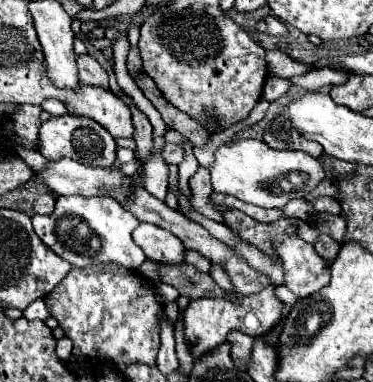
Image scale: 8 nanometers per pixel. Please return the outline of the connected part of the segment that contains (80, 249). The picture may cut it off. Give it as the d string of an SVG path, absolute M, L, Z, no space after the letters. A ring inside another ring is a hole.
M60 196L56 200L56 210L50 216L40 216L34 214L32 216L32 226L36 230L36 234L44 240L44 244L54 250L60 258L64 258L66 262L70 262L72 266L84 268L90 264L106 264L106 262L116 262L128 270L138 270L140 264L146 260L144 252L134 244L132 240L132 232L138 226L138 218L134 214L130 214L128 210L124 210L116 200L100 196L100 198L84 198L84 196ZM66 216L76 216L80 220L84 220L90 228L90 234L76 244L76 248L72 248L70 244L74 242L64 242L58 238L56 230L58 230L58 222Z

